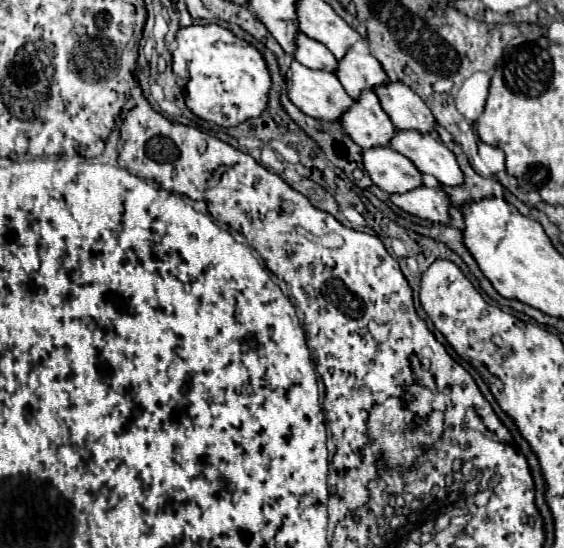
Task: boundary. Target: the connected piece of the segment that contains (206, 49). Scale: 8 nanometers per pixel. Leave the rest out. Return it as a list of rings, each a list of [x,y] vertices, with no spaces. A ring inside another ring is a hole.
[[[220,25],[180,27],[176,33],[176,47],[172,49],[172,71],[186,79],[186,107],[204,121],[212,121],[222,127],[236,127],[246,119],[258,117],[266,109],[272,83],[262,53]]]

